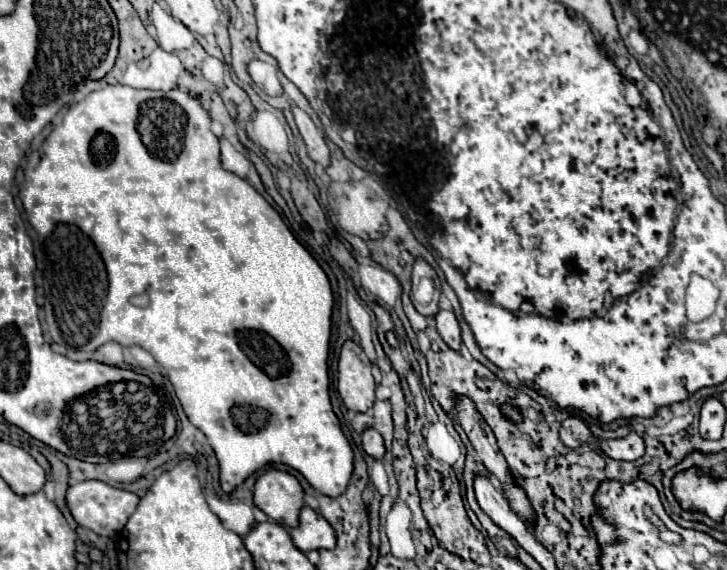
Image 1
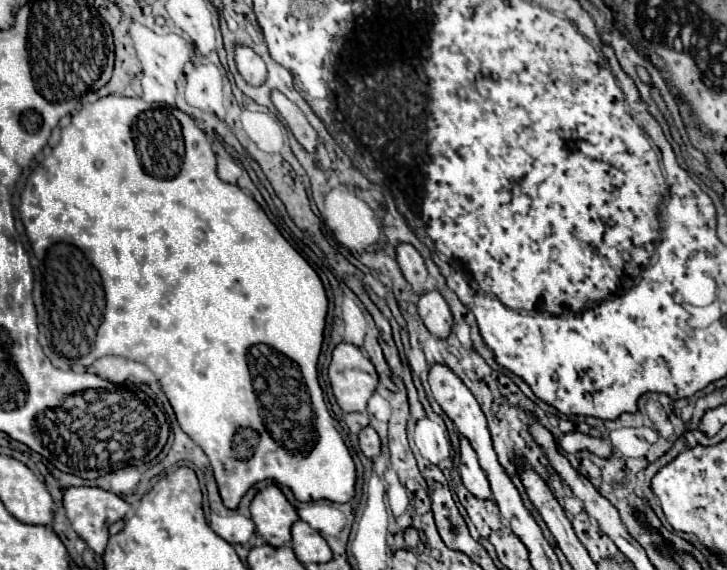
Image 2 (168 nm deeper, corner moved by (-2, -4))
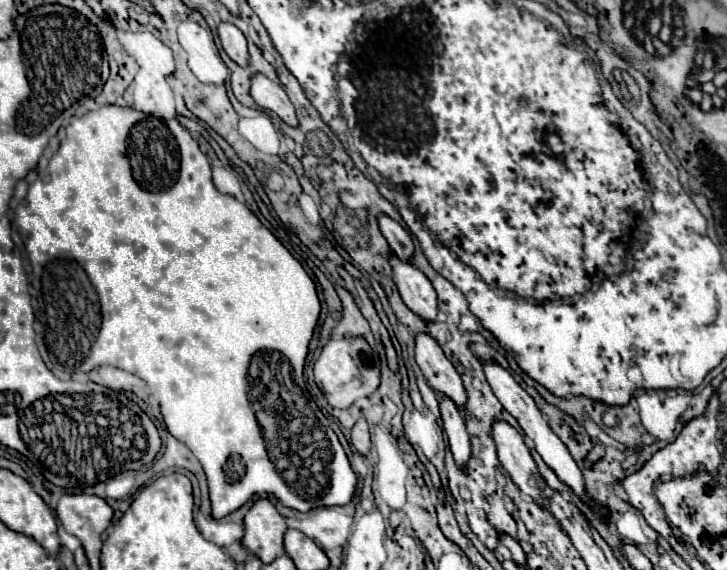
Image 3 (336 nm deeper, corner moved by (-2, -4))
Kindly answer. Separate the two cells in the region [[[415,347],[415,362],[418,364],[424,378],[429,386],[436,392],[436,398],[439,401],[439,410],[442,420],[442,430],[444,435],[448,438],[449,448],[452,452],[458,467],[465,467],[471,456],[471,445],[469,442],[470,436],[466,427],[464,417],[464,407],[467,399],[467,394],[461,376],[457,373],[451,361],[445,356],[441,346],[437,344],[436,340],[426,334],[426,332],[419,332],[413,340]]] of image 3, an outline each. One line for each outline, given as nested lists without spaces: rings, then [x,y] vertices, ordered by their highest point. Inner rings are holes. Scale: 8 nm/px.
[[[419,332],[413,340],[415,347],[415,362],[423,372],[426,382],[435,392],[443,392],[453,400],[459,410],[464,412],[467,394],[461,376],[457,373],[451,361],[445,356],[436,340]]]
[[[436,392],[442,420],[442,430],[448,438],[449,448],[458,467],[465,467],[471,456],[470,436],[462,410],[443,392]]]

